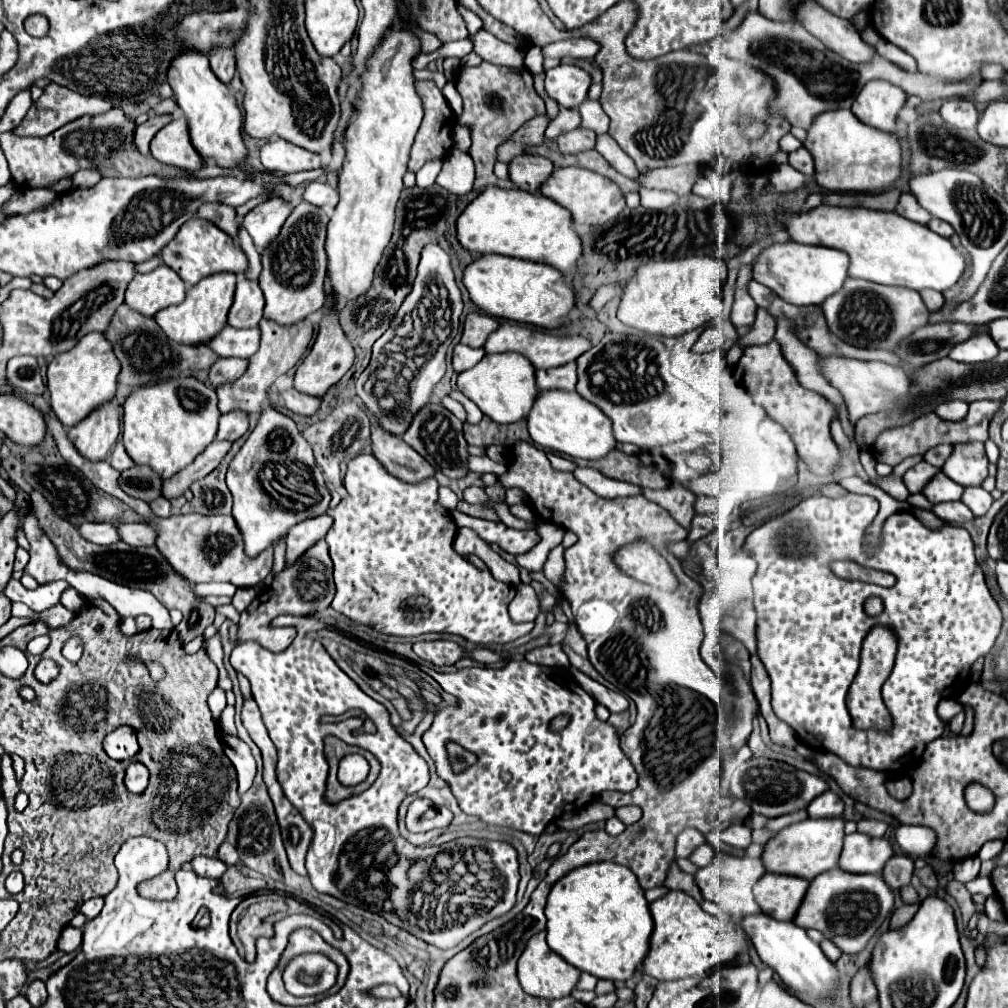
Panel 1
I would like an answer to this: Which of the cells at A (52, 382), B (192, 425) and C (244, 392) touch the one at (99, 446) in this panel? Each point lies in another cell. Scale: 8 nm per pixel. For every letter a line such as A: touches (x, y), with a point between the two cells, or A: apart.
A: touches (91, 412)
B: touches (121, 429)
C: apart

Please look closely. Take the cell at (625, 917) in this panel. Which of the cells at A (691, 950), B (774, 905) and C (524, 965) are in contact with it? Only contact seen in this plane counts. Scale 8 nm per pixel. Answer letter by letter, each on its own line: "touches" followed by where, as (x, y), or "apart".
A: touches (649, 934)
B: apart
C: touches (558, 955)

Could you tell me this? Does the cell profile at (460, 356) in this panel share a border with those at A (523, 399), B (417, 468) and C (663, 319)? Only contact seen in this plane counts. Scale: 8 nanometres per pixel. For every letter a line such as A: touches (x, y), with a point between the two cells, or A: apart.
A: touches (474, 365)
B: apart
C: apart

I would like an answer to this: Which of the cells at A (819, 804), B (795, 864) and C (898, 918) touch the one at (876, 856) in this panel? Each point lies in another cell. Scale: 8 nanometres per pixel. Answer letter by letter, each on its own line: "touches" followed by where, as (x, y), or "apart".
A: apart
B: touches (840, 851)
C: apart

